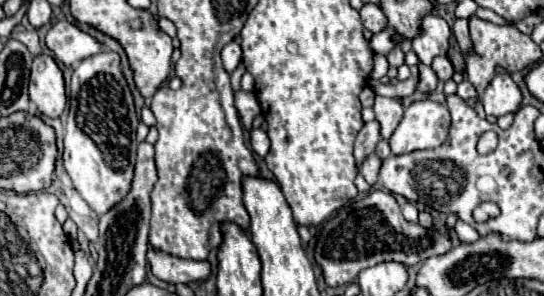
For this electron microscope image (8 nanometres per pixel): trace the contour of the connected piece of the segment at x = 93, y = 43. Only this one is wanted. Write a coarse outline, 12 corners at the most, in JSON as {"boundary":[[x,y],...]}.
{"boundary":[[56,21],[44,43],[56,61],[76,67],[104,49],[68,21]]}

